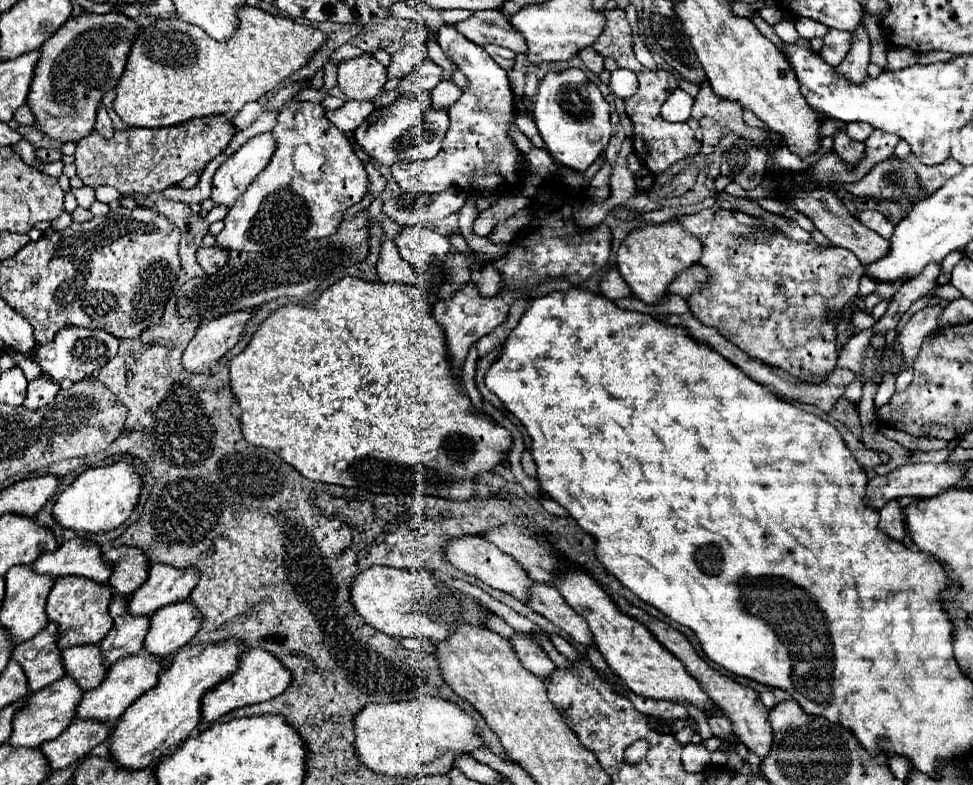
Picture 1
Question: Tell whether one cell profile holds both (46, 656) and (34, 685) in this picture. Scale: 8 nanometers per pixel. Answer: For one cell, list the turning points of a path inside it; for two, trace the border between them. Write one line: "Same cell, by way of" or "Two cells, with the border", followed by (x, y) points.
Same cell, by way of (34, 676)

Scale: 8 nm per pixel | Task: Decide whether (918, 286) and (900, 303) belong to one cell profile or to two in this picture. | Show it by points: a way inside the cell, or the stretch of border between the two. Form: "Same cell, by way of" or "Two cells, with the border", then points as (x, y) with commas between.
Same cell, by way of (910, 293)

